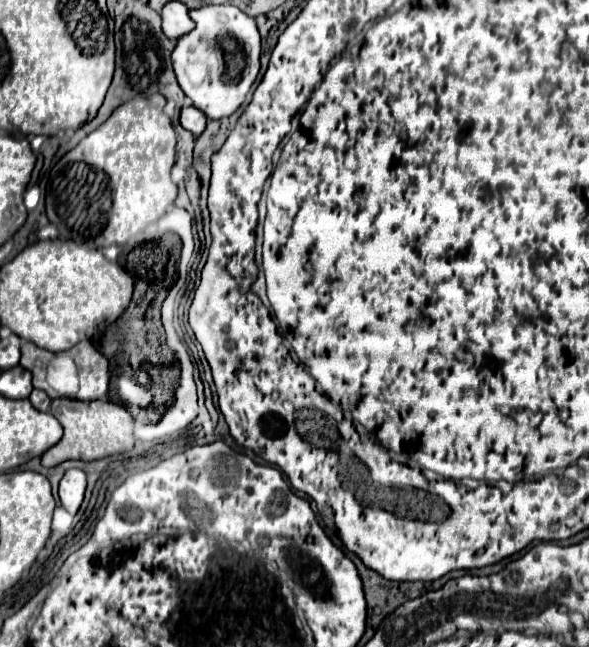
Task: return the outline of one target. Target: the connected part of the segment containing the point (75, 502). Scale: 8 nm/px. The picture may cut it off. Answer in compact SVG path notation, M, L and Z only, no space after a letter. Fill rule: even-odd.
M71 468L65 472L65 476L59 482L59 498L63 502L63 508L69 514L77 514L83 496L85 496L85 472L79 468Z

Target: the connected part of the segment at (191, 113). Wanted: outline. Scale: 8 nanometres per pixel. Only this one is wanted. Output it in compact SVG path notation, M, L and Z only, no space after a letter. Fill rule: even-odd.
M185 106L181 110L181 126L191 134L201 136L205 130L205 122L207 122L205 114L201 114L201 110L197 110L195 106Z

